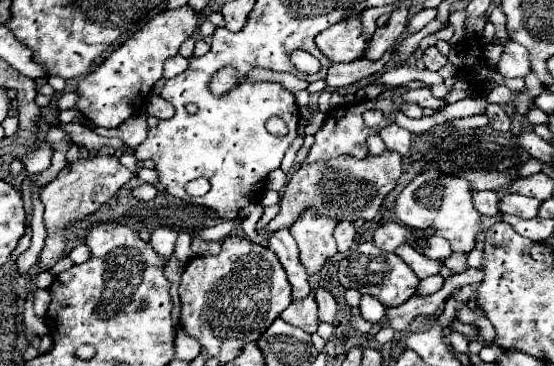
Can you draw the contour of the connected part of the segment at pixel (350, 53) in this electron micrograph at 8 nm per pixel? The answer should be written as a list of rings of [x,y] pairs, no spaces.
[[[360,16],[342,20],[316,36],[316,44],[332,62],[352,62],[364,52],[366,40],[362,34]]]

